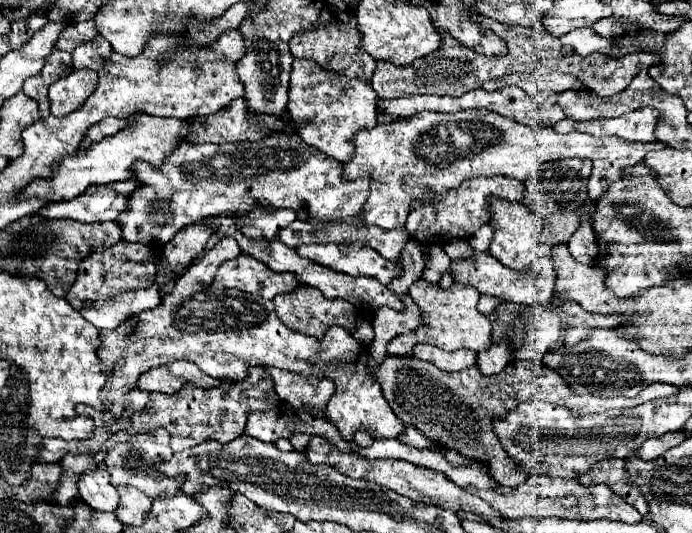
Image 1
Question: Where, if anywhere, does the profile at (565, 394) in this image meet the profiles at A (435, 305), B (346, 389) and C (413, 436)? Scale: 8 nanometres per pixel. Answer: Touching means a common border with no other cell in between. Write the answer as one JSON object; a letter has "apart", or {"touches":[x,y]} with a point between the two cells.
{"A":{"touches":[399,355]},"B":{"touches":[387,401]},"C":{"touches":[425,434]}}

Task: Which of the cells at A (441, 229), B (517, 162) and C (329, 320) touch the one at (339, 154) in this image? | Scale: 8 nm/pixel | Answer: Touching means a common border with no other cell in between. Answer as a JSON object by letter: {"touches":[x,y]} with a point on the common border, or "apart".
{"A":"apart","B":{"touches":[353,141]},"C":"apart"}

